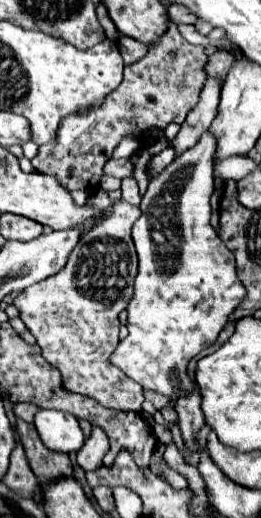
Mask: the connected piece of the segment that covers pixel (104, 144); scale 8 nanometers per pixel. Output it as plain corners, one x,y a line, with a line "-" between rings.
172,22
170,28
168,28
168,32
166,32
166,38
162,38
158,44
154,44
142,60
138,60
134,64
128,64
124,68
124,82
104,98
104,102
102,102
100,108
90,108
84,114
70,114
68,118
62,120
56,140
50,142
50,144
40,146
38,156
32,158
32,166
40,174
52,174
52,176
56,176
70,190
74,202
76,204
84,204
86,198
88,198
88,192
92,194
98,188
98,182
100,182
100,178
104,174
102,168
104,168
106,160
112,156
112,150
124,138
132,138
132,140
140,142
140,146
144,146
146,144
146,134
152,128
164,130
170,122
182,124
186,120
186,114
198,104
200,90
202,90
202,86
206,82
206,72
204,72
206,58
208,56
206,56
204,48
188,44
182,38
178,26

